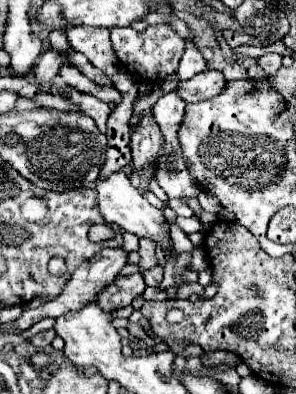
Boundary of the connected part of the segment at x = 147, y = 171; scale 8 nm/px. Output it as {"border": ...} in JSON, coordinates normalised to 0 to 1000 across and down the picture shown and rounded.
{"border":[[[510,284],[470,294],[443,335],[443,386],[449,386],[449,442],[436,447],[443,462],[470,487],[497,482],[497,457],[517,452],[530,386],[551,365],[551,345]]]}

